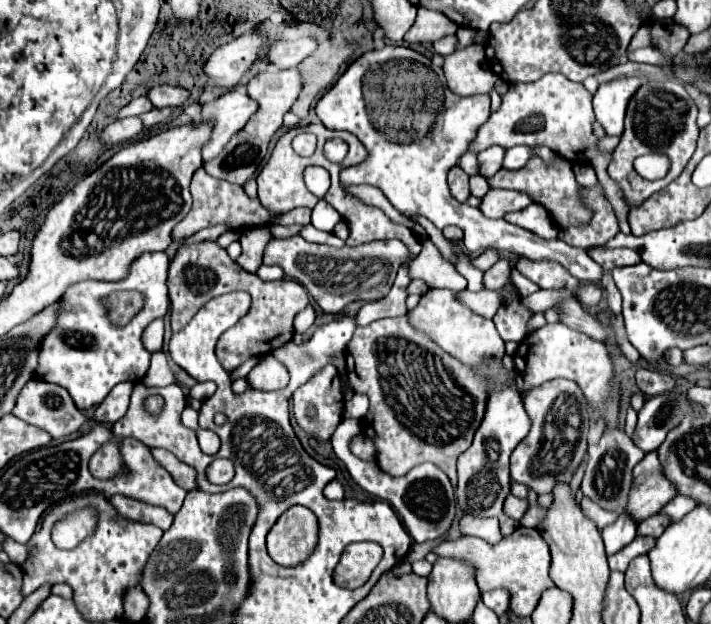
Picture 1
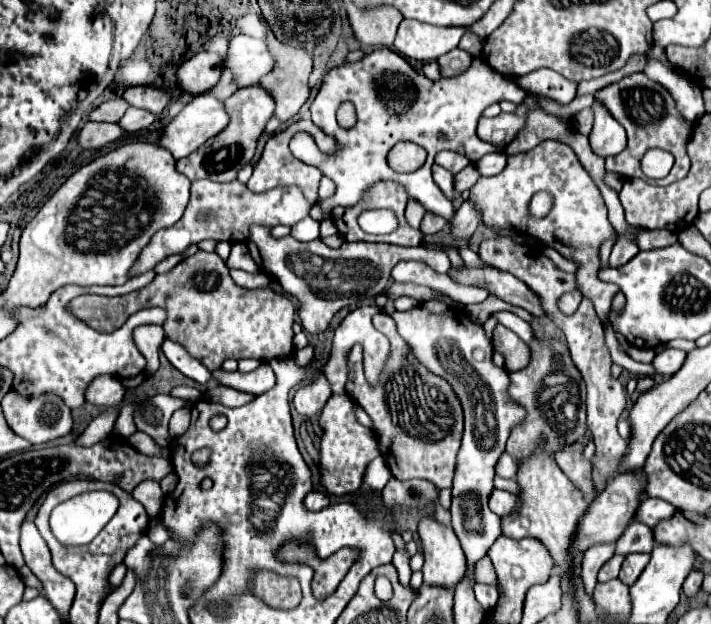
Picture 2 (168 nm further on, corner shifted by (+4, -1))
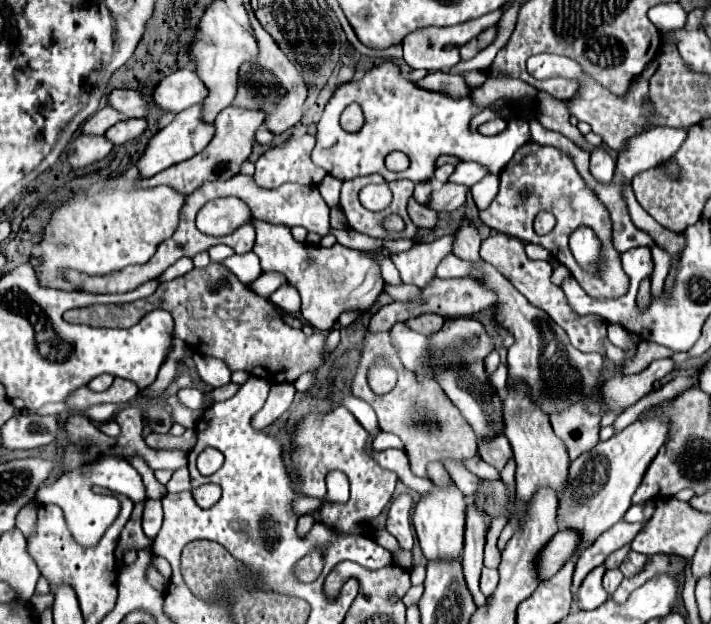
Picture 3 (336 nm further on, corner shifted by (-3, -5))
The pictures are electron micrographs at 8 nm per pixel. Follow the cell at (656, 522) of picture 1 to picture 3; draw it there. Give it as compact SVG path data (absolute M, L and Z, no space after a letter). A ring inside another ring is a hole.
M625 546L625 548L619 548L619 550L615 550L615 552L611 552L609 556L607 556L607 560L605 560L605 568L607 570L613 570L613 568L617 568L621 562L623 562L623 558L627 556L627 552L629 552L629 546Z

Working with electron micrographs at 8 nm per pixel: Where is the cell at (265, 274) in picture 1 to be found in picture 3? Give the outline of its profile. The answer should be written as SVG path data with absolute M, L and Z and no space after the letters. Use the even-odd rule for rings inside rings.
M253 251L247 252L245 256L229 256L227 260L221 260L221 266L233 272L247 288L261 276L260 261Z

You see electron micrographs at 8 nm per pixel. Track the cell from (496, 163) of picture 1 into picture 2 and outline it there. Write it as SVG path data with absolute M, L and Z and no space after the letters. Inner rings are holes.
M474 162L468 164L462 172L458 172L458 174L454 176L454 180L456 180L456 192L470 190L470 188L478 182L478 178L480 178L480 172L478 172L476 164L474 164Z

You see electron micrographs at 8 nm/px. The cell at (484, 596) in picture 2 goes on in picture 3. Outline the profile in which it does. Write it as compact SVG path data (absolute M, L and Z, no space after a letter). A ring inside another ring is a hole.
M483 568L483 574L481 574L481 592L485 596L491 596L491 592L495 592L497 582L499 582L497 570L495 568Z

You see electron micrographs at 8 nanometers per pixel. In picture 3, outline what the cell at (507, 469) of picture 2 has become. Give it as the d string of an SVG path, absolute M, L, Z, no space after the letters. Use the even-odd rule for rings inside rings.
M499 434L495 438L489 438L489 440L477 440L477 448L479 448L479 456L487 464L491 464L493 468L497 468L499 472L503 470L503 466L507 464L507 460L513 456L509 440L503 434Z

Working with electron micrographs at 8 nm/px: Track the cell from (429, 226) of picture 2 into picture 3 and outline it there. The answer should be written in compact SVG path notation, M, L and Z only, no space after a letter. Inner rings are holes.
M415 198L409 200L407 212L409 212L409 218L413 220L413 224L417 228L433 228L435 222L437 222L437 212L433 212L431 208L425 208L425 206L417 204Z

